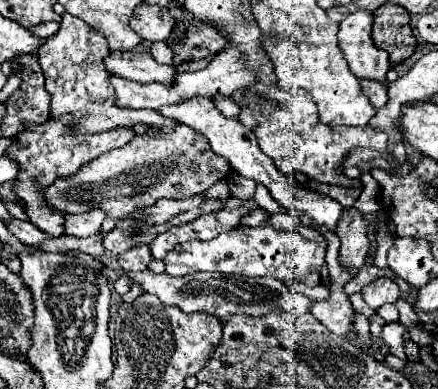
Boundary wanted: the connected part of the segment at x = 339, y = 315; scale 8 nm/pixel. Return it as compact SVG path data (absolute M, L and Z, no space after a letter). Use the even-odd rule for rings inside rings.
M323 232L323 236L329 242L325 264L329 268L333 286L331 286L331 298L315 302L313 308L311 308L311 312L333 334L339 334L341 338L347 338L347 332L349 332L351 322L353 322L353 308L351 308L351 302L347 300L347 294L343 292L343 286L349 280L349 276L343 272L343 268L337 262L339 238L333 232Z

